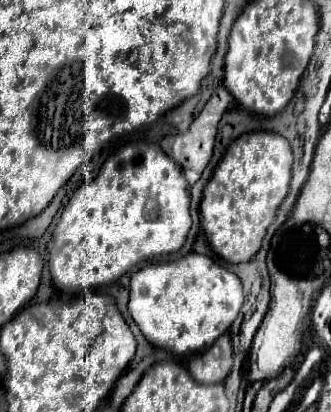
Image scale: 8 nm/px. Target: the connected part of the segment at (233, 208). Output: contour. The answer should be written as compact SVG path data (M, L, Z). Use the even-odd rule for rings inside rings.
M269 131L241 135L217 165L201 199L201 227L213 251L229 263L247 263L261 249L267 227L287 197L293 153L285 137Z

